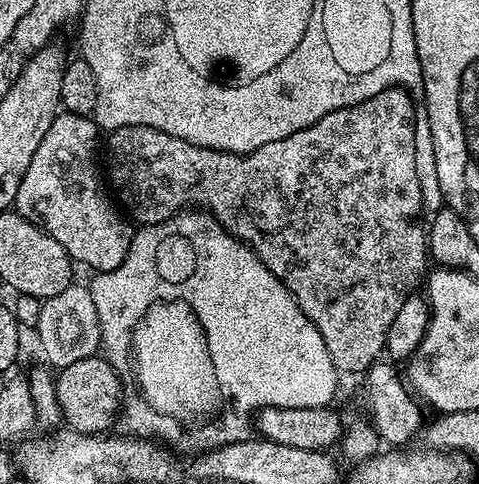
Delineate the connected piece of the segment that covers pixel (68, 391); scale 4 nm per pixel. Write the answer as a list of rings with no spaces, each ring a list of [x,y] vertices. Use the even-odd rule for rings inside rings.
[[[98,354],[73,361],[73,365],[62,368],[55,375],[57,405],[63,414],[63,423],[82,435],[102,436],[111,426],[116,426],[121,415],[122,383],[119,374],[106,358]]]

